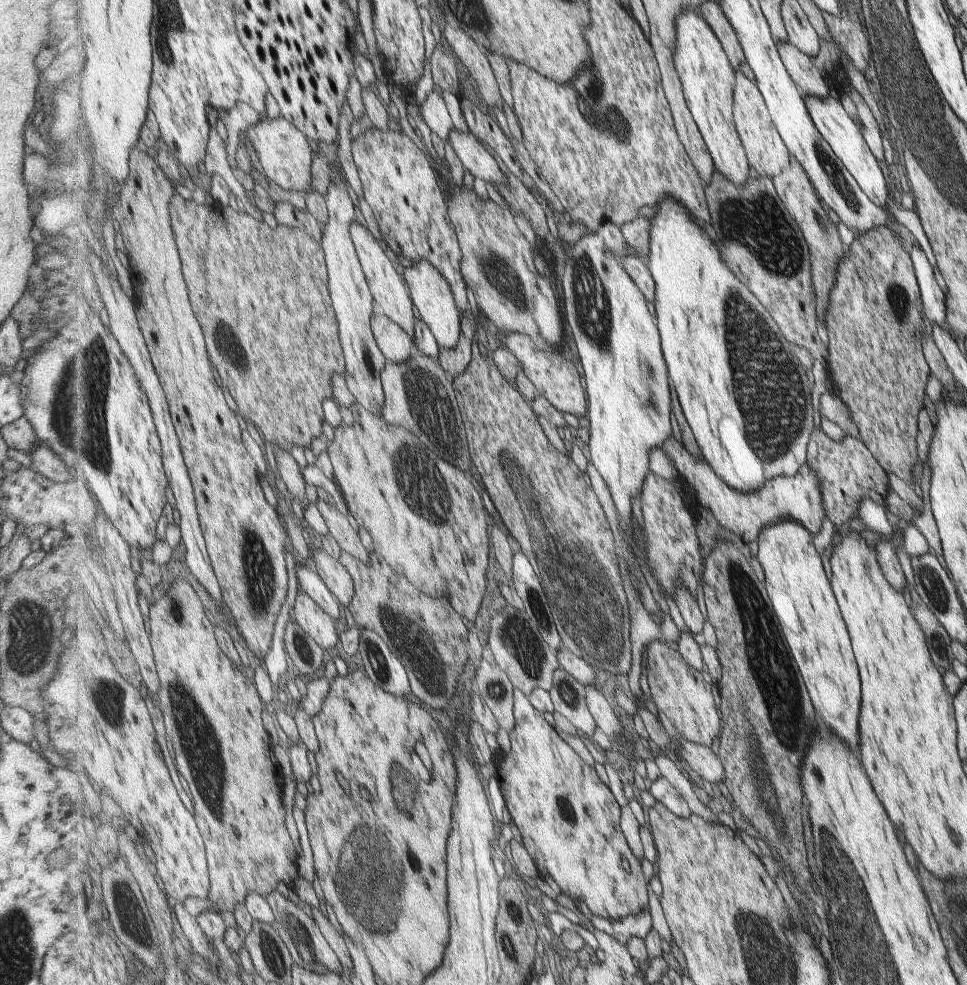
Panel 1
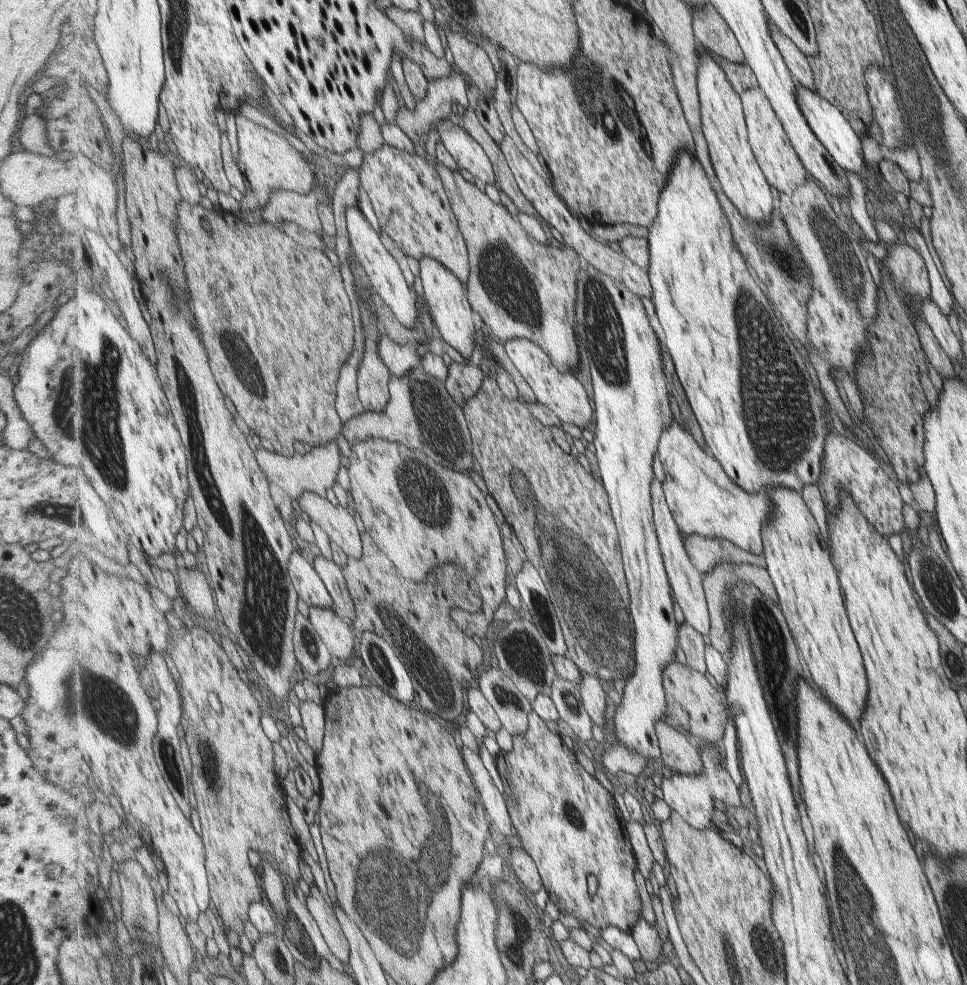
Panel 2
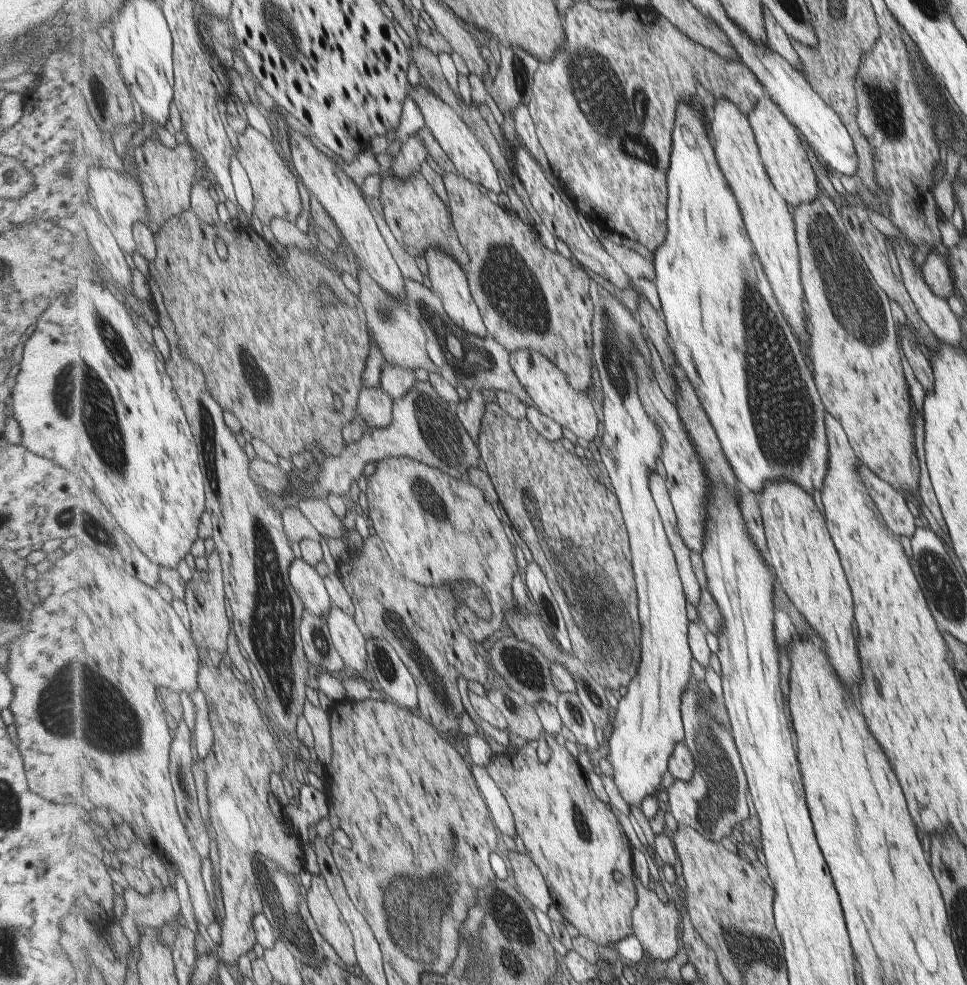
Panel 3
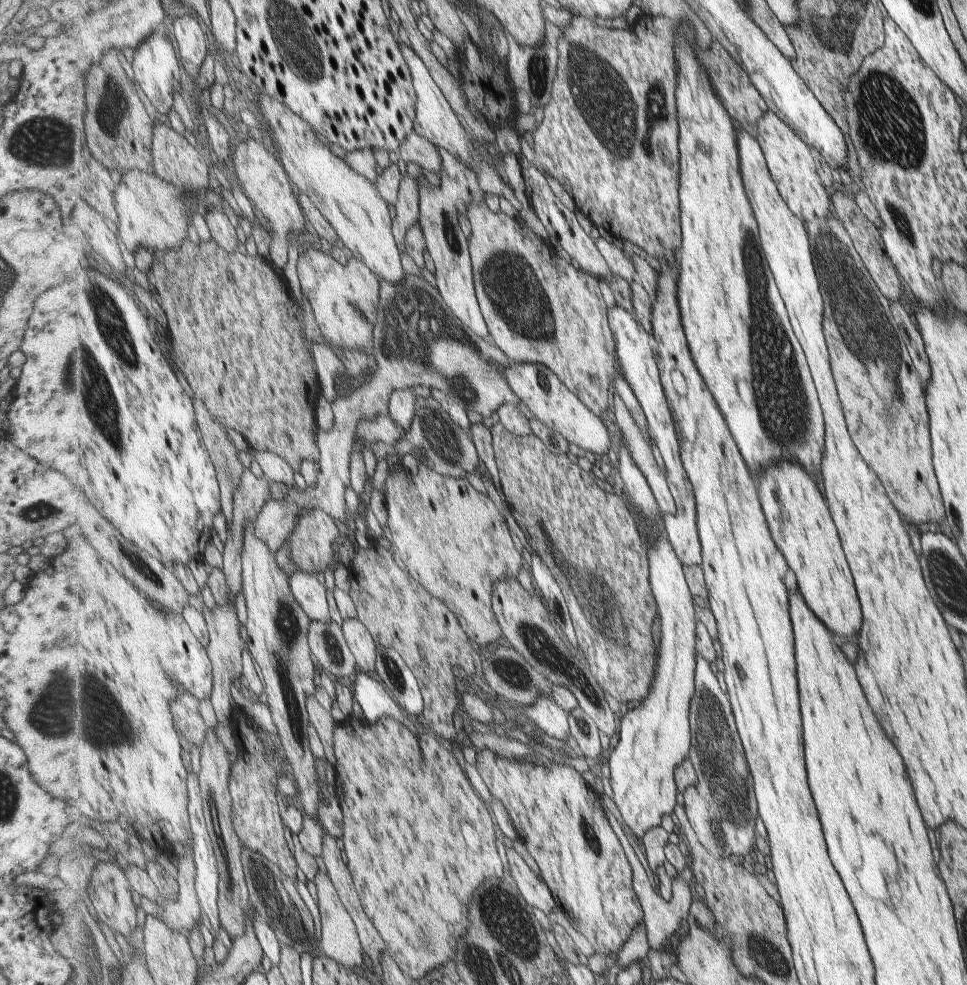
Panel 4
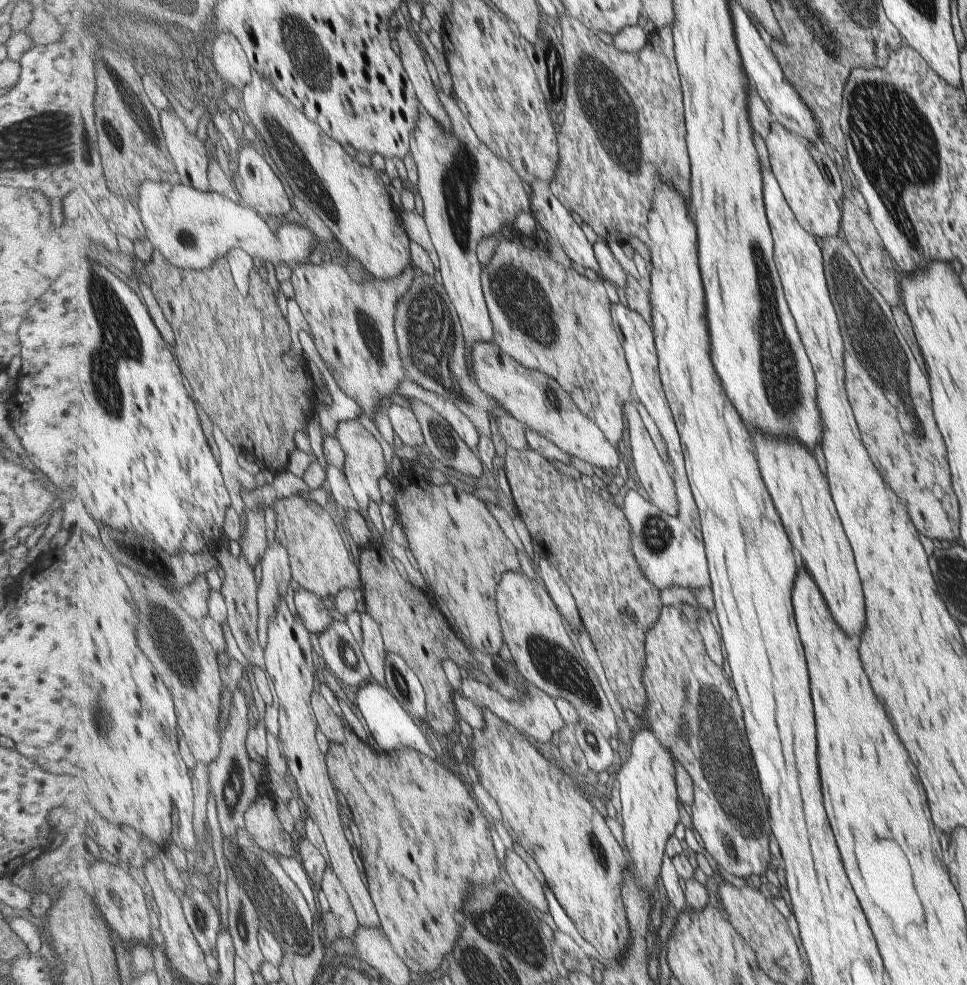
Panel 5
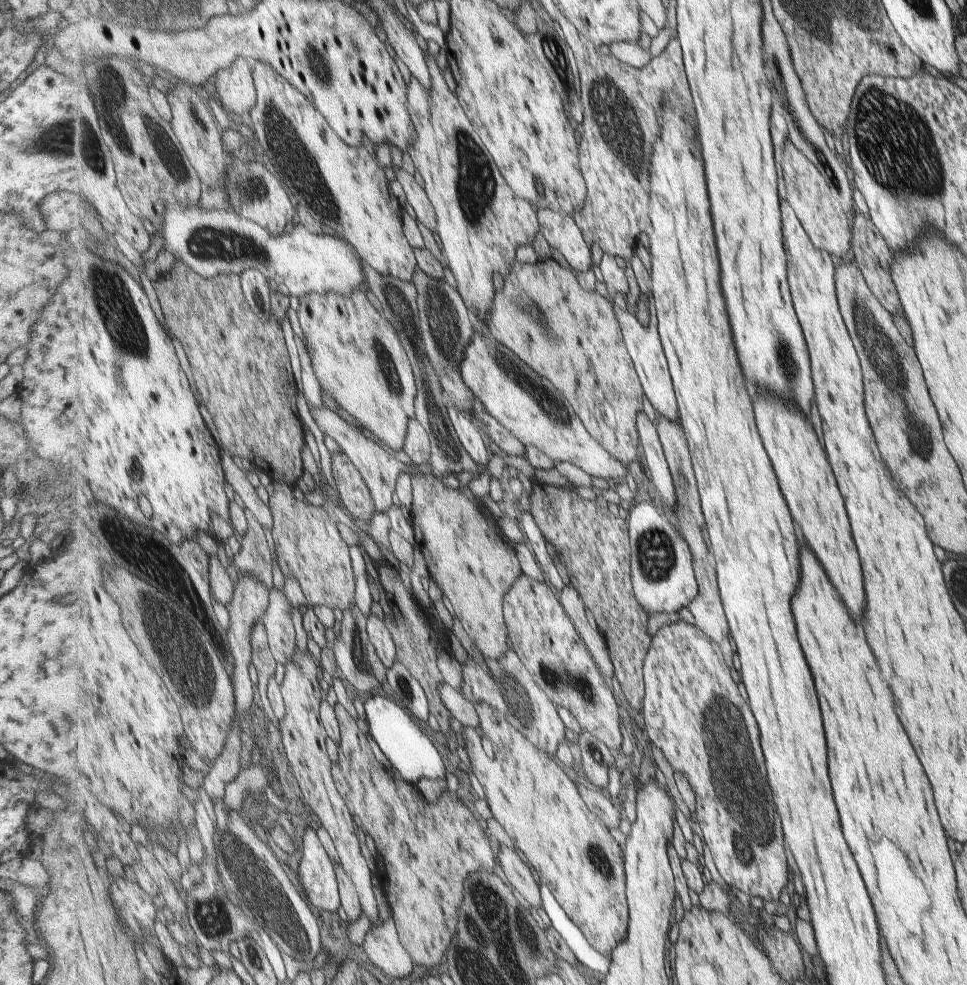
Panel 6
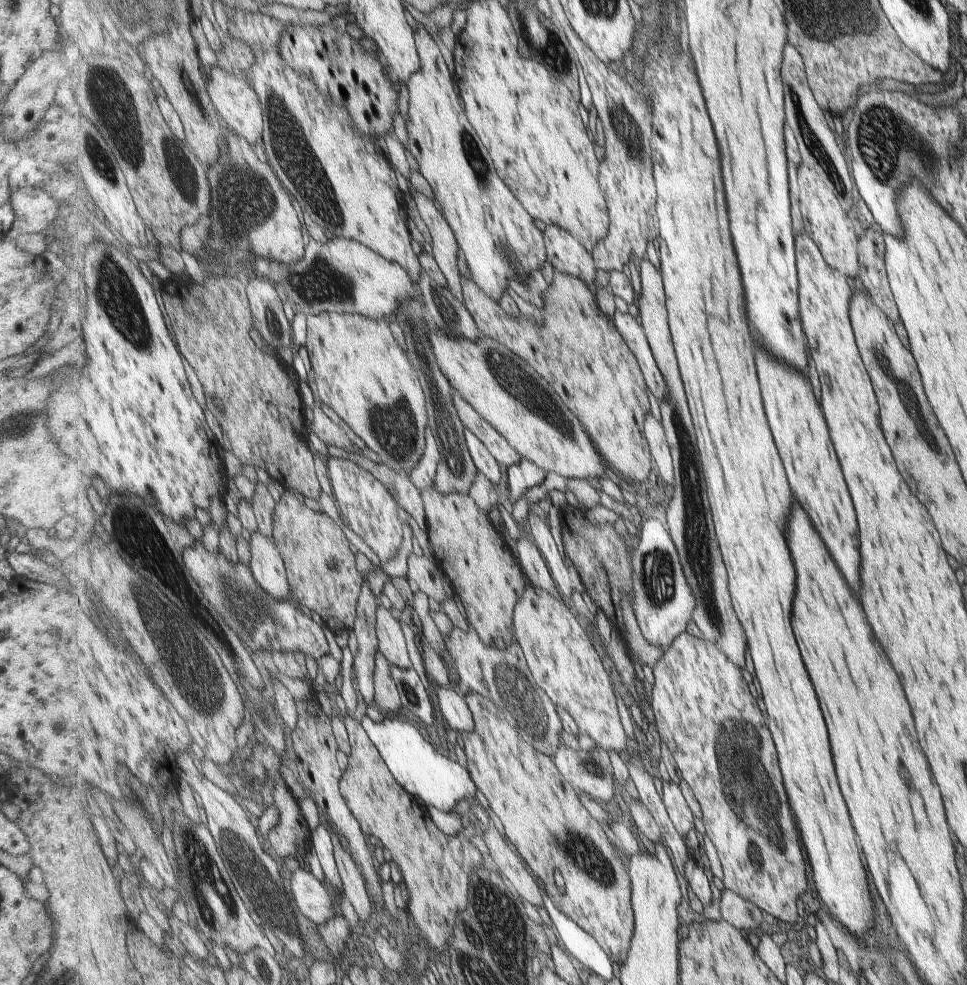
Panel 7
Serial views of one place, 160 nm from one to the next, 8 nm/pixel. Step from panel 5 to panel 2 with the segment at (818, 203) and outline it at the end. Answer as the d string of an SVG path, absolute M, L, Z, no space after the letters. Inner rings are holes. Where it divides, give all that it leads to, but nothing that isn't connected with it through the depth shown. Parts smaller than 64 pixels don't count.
M758 87L747 89L739 95L739 98L742 104L748 143L765 180L775 191L790 195L792 190L795 190L800 184L803 184L806 178L809 178L808 172L800 163L763 91Z

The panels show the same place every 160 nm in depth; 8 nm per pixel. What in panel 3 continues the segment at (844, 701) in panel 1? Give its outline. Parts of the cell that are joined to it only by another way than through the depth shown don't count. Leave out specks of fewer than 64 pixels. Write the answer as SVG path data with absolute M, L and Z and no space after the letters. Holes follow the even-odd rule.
M779 479L765 484L759 494L755 496L755 500L764 528L764 537L769 553L767 560L774 572L776 582L782 586L784 594L798 610L798 614L807 625L806 630L815 632L821 640L822 647L825 649L837 676L841 676L841 680L845 680L845 684L859 682L861 670L859 670L855 640L853 640L853 632L851 632L853 604L851 604L850 588L838 552L830 534L827 534L823 516L819 514L817 506L813 504L811 496L805 492L805 489L787 479Z

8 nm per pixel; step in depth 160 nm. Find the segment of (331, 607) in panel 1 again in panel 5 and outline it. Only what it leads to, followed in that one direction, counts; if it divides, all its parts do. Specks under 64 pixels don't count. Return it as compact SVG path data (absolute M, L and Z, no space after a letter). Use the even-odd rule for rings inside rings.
M295 587L294 598L299 618L310 633L319 636L331 626L333 620L329 616L331 611L325 608L320 596L303 588Z

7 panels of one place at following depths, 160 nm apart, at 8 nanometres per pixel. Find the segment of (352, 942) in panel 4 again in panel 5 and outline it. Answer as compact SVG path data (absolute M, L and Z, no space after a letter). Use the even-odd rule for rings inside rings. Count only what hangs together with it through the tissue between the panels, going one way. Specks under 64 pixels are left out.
M327 868L325 871L322 890L329 901L332 914L337 918L343 937L353 938L357 928L362 924L359 922L347 889L332 868Z

